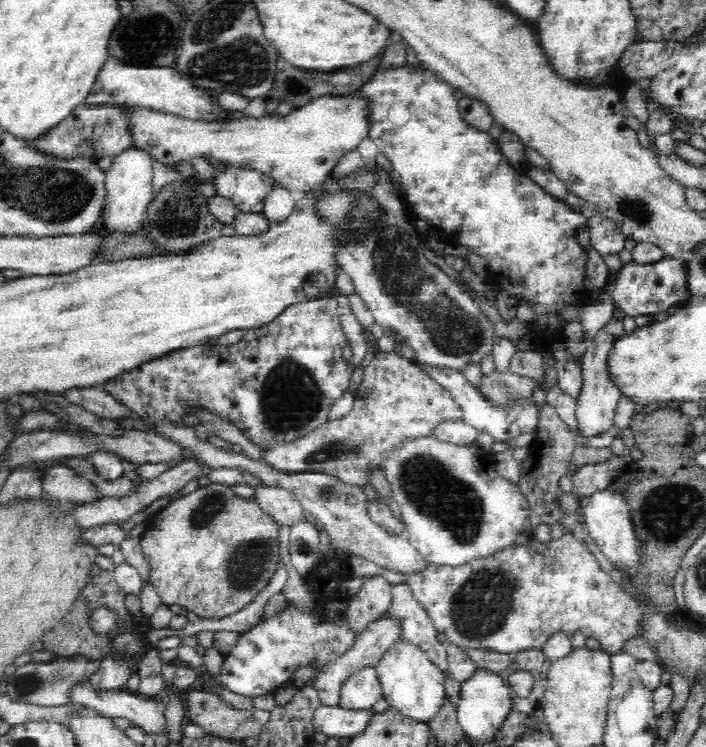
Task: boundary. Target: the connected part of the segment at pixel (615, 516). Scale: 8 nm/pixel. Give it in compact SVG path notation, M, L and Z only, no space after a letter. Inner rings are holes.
M606 488L584 498L583 505L589 534L611 564L615 565L616 569L634 564L639 566L640 555L626 499L612 488Z

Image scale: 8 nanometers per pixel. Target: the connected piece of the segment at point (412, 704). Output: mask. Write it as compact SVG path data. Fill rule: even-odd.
M401 638L396 640L380 658L375 669L383 690L383 697L390 707L402 714L421 723L427 723L444 704L444 696L446 696L444 674L432 664L424 650L415 644Z

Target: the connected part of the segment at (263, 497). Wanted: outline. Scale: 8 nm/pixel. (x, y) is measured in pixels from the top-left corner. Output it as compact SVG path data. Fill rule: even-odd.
M280 486L254 487L252 500L266 514L272 516L279 526L288 526L304 520L303 507L294 495Z

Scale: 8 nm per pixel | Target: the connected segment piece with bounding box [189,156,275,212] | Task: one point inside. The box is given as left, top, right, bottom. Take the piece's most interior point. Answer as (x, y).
(247, 188)

